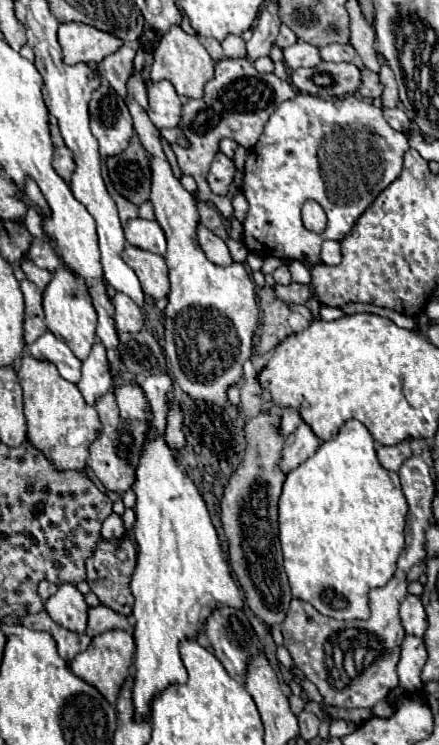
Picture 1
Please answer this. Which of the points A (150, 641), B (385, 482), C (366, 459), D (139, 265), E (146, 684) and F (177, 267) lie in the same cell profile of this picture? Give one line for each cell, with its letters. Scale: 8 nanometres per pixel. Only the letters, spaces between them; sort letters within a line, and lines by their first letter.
A E
B C
D
F

